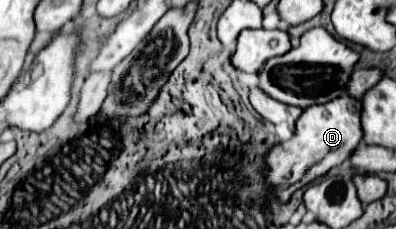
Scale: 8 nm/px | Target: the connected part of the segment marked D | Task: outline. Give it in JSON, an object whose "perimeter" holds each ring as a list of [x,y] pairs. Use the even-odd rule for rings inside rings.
{"perimeter":[[[350,96],[336,98],[334,102],[326,102],[322,106],[306,108],[302,118],[296,122],[292,140],[280,142],[274,146],[274,154],[270,154],[270,182],[278,186],[278,194],[282,194],[282,198],[290,198],[294,190],[310,184],[314,178],[326,174],[332,166],[350,158],[358,144],[364,140],[360,116],[362,102]]]}

